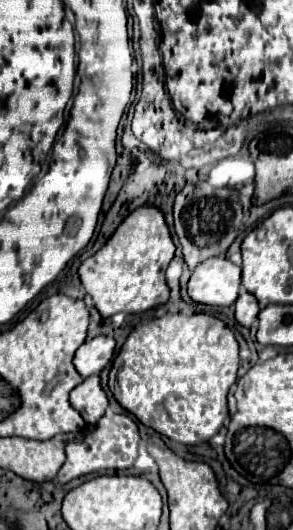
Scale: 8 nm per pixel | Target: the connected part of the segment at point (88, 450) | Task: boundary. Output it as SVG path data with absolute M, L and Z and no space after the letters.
M106 414L100 418L100 422L94 426L94 430L86 432L86 436L80 442L70 442L66 446L66 462L58 472L58 482L66 484L72 478L86 476L90 472L98 470L124 470L132 468L134 460L138 456L138 426L132 418L126 414Z

